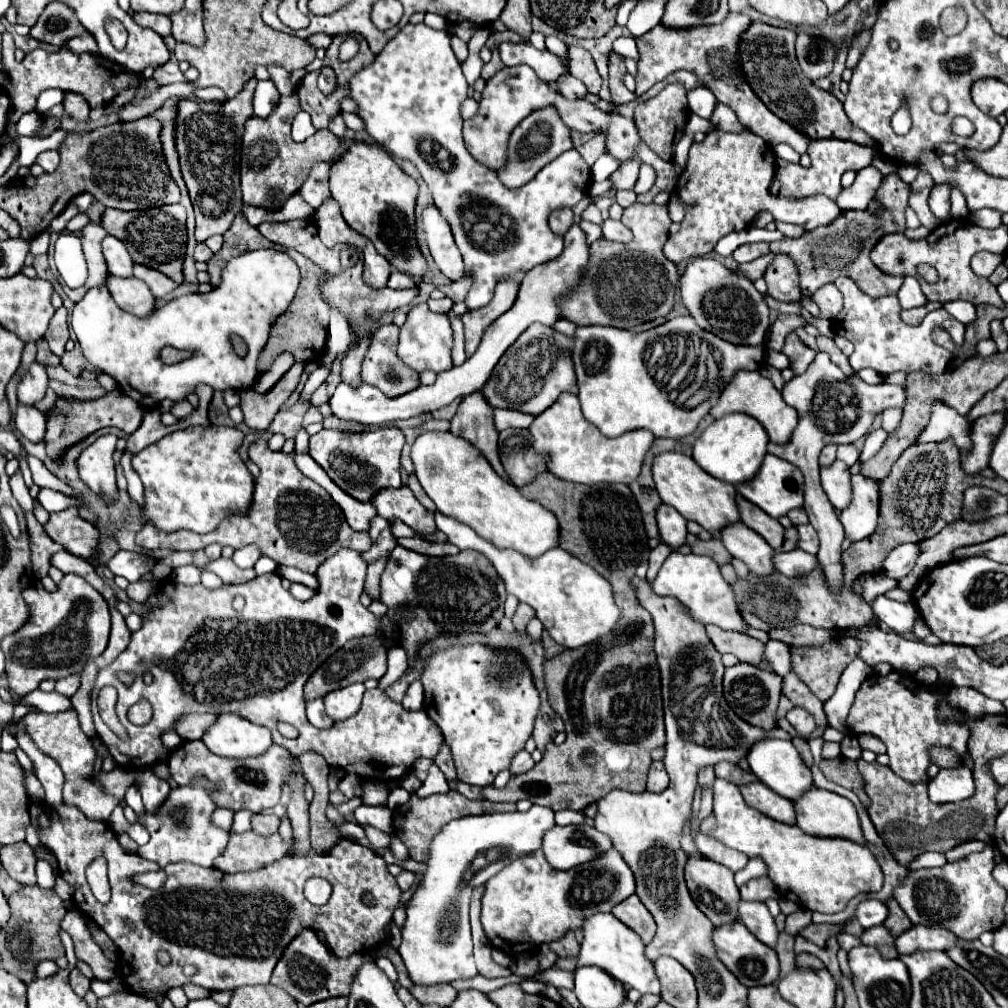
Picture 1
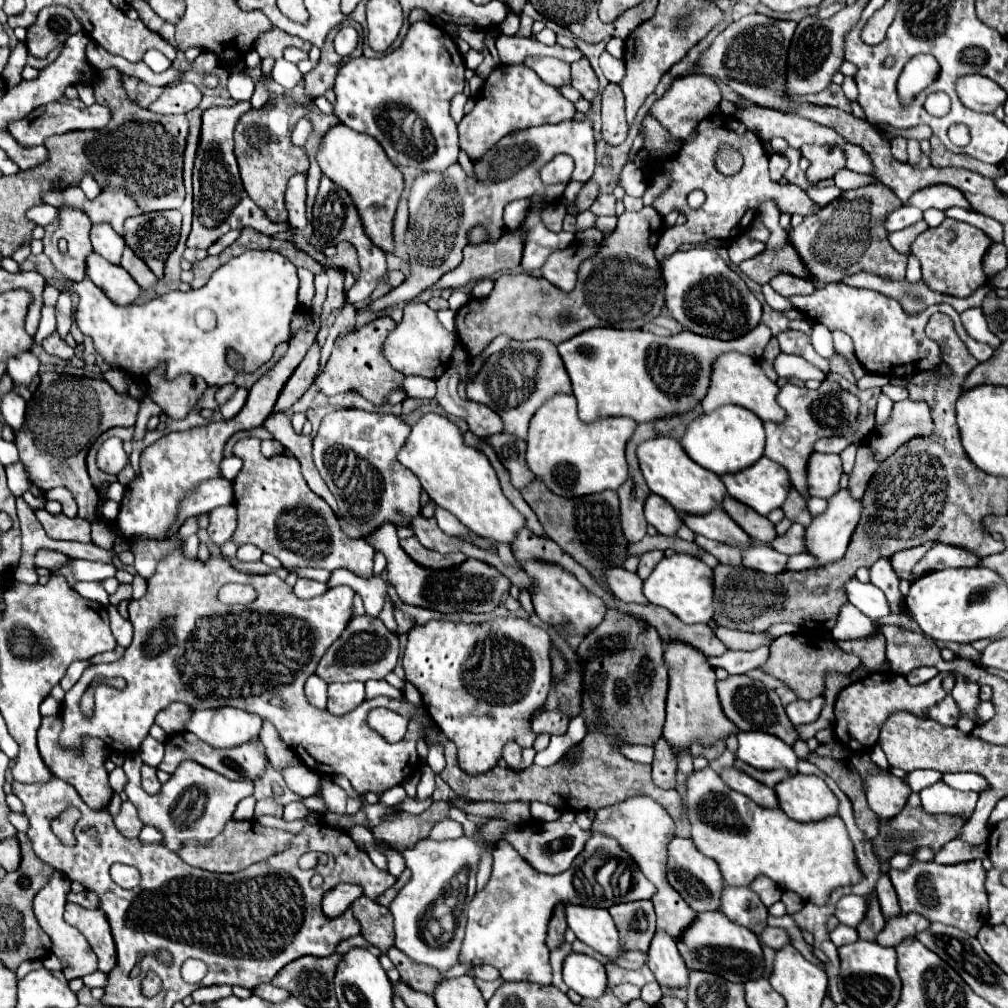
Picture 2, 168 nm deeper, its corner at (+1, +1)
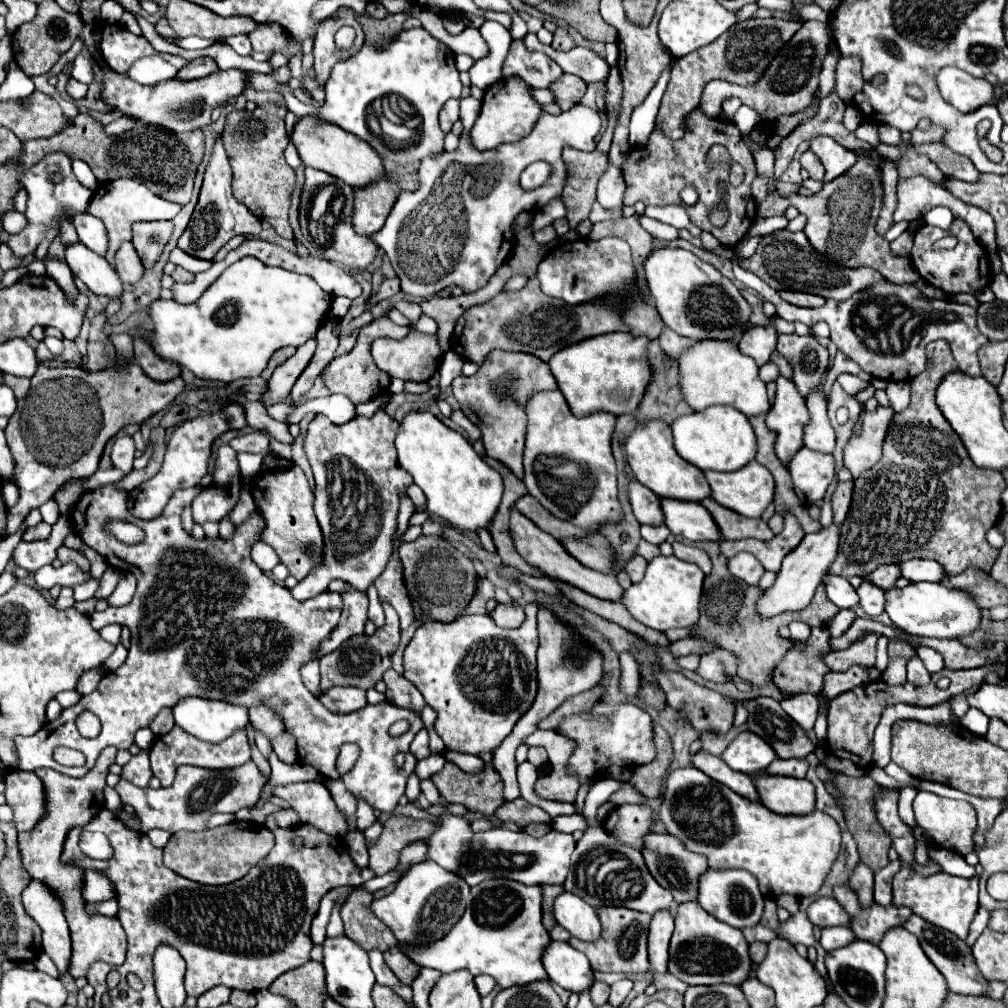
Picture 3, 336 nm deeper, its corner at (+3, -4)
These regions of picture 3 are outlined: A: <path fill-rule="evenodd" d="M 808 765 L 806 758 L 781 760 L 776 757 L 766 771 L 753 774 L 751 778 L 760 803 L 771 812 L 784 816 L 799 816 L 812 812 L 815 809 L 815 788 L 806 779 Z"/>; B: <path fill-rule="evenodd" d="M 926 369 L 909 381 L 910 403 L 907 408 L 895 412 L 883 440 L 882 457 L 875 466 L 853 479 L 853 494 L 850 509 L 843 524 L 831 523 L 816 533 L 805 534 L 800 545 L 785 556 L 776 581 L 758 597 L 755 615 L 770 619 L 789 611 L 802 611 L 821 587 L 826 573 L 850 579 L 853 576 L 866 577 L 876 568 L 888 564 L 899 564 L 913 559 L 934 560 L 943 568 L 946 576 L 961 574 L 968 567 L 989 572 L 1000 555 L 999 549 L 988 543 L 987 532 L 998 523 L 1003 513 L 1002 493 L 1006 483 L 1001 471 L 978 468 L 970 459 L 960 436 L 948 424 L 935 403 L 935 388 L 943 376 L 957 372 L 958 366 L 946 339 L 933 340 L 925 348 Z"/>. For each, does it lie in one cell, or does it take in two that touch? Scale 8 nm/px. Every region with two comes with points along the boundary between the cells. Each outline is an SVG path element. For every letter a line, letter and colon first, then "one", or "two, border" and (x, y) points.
A: two, border (764, 771), (793, 777), (805, 777)
B: two, border (840, 525), (838, 548), (827, 570), (828, 572)

